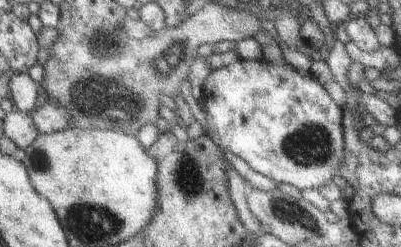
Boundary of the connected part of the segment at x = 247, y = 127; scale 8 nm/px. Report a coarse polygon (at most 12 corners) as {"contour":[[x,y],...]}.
{"contour":[[263,57],[202,84],[210,141],[318,189],[343,158],[316,78]]}

